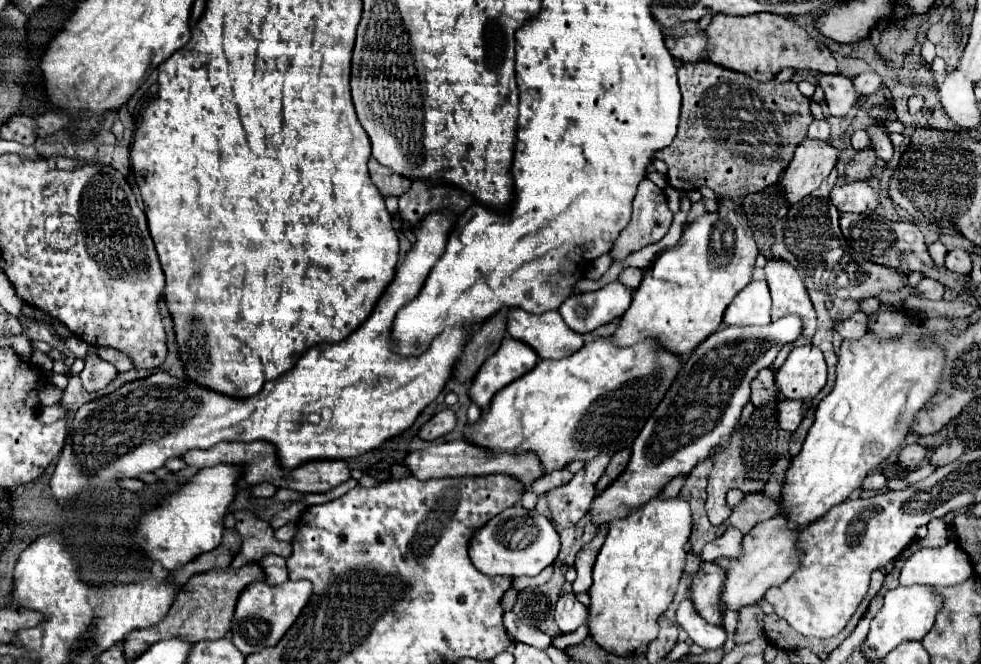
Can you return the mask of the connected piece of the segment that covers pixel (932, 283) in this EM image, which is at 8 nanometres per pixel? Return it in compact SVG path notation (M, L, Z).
M921 280L917 284L917 294L929 300L941 300L945 294L945 286L937 280Z

